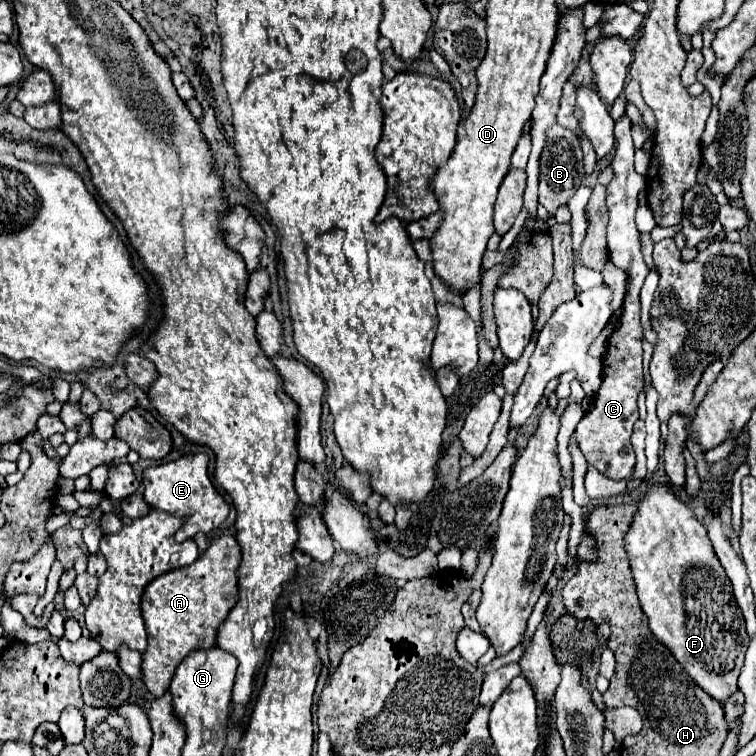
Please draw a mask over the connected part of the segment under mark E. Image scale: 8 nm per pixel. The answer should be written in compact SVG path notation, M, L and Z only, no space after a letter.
M195 453L195 455L183 455L169 463L161 463L161 465L143 469L141 485L143 485L143 497L145 497L145 489L147 489L147 503L155 509L167 511L167 513L183 519L179 531L175 533L177 541L191 539L197 531L209 533L215 527L219 527L229 515L229 505L217 493L217 489L213 487L211 479L207 475L207 461L209 459L205 453Z

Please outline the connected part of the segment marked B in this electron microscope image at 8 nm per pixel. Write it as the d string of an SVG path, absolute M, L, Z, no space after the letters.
M553 125L549 129L549 135L547 135L547 141L545 141L545 151L541 153L541 163L539 163L539 203L547 209L549 213L549 221L547 225L553 227L555 225L555 211L557 207L565 205L573 195L575 191L579 189L581 185L581 179L583 179L583 165L581 165L581 143L579 139L575 137L573 131L561 127L561 125Z

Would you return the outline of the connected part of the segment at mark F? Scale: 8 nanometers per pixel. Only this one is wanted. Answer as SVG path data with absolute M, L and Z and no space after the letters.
M651 485L647 493L637 501L633 523L625 535L625 551L629 555L631 573L637 585L637 595L643 613L649 619L653 635L669 647L673 657L687 669L693 681L717 701L725 701L737 691L737 677L747 653L747 631L741 609L733 599L729 577L721 567L713 545L707 537L707 529L697 521L693 511L675 497L667 485Z

